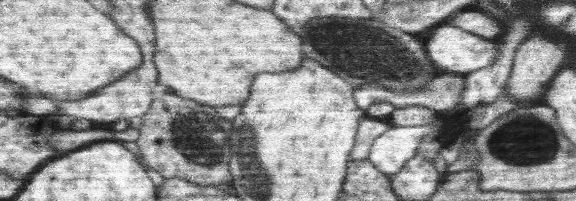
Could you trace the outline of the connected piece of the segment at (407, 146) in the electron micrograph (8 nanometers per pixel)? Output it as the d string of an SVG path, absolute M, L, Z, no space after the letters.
M437 118L433 123L418 126L391 126L377 137L367 159L390 179L416 155L425 136L431 136L442 124Z

